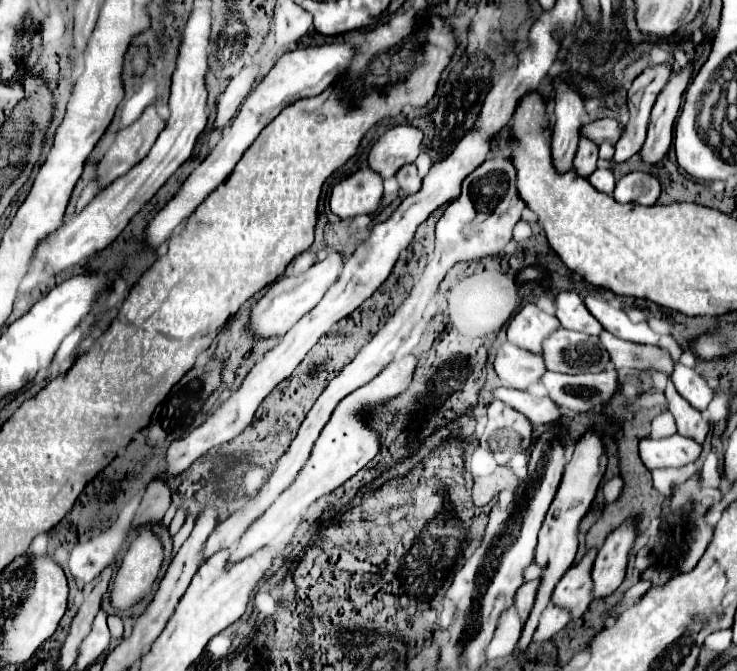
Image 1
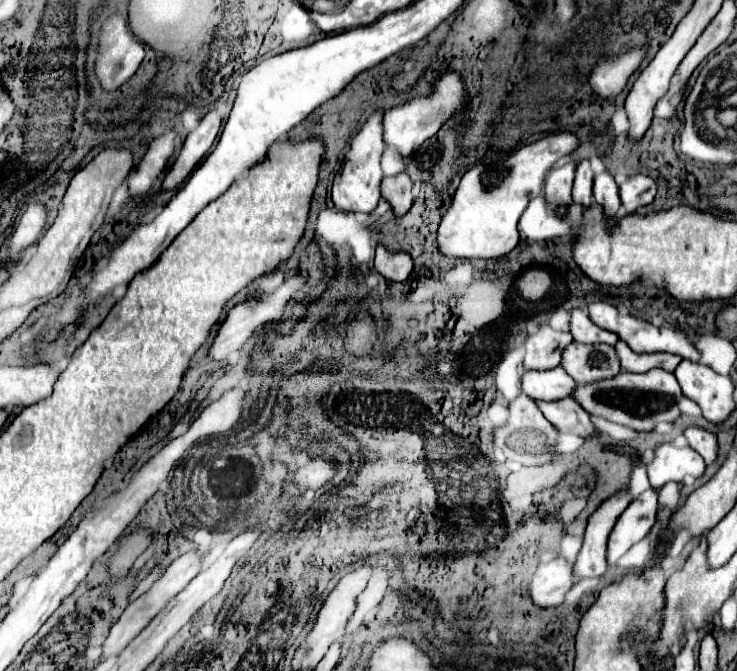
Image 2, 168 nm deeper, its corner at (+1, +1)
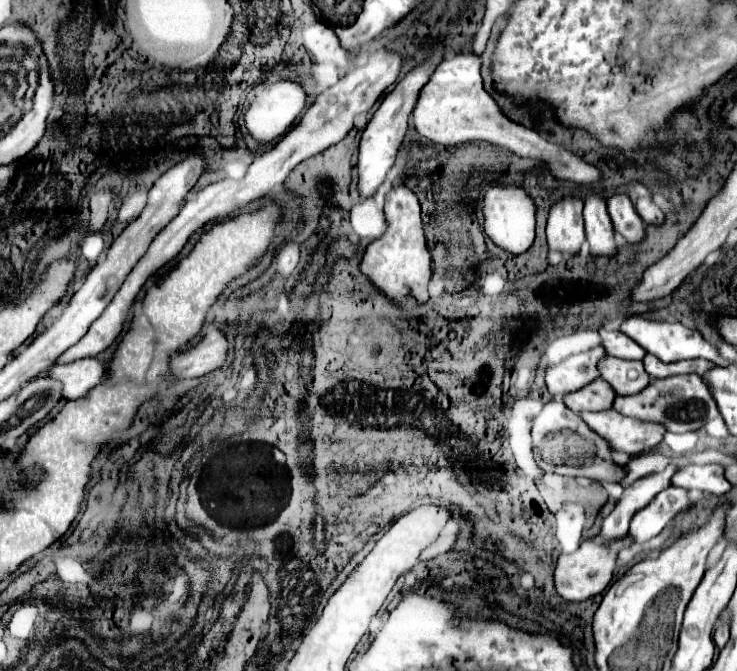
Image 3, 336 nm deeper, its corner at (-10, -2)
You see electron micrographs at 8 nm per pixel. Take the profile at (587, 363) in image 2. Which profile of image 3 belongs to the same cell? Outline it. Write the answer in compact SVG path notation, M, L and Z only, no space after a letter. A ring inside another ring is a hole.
M606 355L598 363L598 371L600 377L608 381L608 385L618 395L634 395L644 385L650 383L650 377L644 371L642 361L626 361L626 359L616 359Z

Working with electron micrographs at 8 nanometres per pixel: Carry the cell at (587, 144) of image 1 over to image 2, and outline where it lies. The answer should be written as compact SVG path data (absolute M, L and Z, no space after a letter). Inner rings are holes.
M583 160L579 166L577 166L577 172L575 172L575 184L573 184L573 202L583 206L583 208L589 208L593 204L593 194L591 194L591 188L593 188L593 170L589 166L589 160Z

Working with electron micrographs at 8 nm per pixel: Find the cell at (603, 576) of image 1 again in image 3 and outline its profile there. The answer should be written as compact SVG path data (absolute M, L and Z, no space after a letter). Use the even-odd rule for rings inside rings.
M668 487L660 491L644 509L640 509L632 521L628 537L632 537L634 545L644 545L648 539L662 533L662 529L690 505L688 491L680 487Z

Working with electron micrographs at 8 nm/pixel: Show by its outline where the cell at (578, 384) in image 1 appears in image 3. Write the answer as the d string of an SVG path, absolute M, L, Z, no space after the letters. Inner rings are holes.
M672 375L666 379L652 379L648 387L644 387L636 395L616 395L614 411L626 417L640 419L640 421L658 423L666 431L672 431L672 433L696 431L702 425L706 425L706 421L720 415L700 375Z

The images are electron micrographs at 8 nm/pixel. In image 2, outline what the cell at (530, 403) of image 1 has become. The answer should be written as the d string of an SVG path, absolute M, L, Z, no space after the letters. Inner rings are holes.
M557 400L557 402L539 402L543 416L559 430L567 430L579 438L595 438L597 428L591 422L591 416L575 400Z

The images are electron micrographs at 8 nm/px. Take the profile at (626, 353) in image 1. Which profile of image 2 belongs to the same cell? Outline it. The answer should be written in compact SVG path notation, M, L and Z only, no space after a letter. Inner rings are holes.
M623 340L617 342L615 350L619 354L621 368L627 372L649 372L649 368L665 368L673 372L677 364L683 360L675 354L637 354Z

